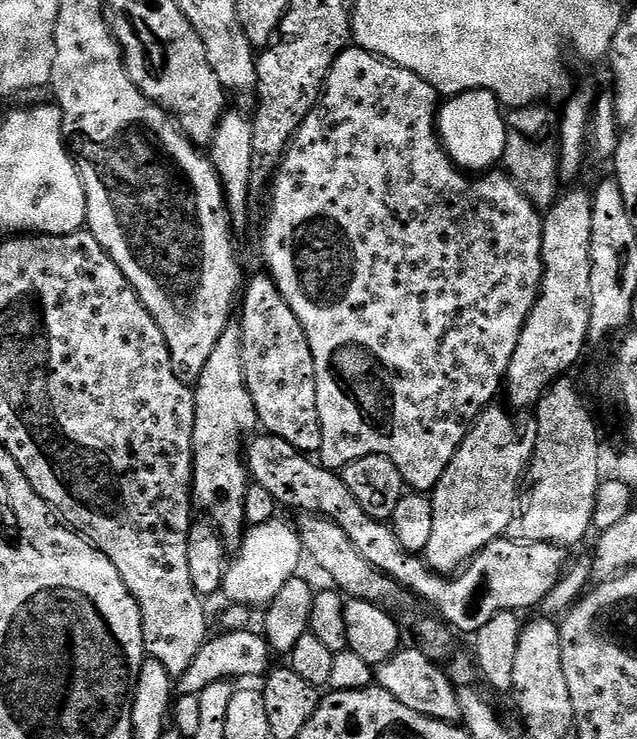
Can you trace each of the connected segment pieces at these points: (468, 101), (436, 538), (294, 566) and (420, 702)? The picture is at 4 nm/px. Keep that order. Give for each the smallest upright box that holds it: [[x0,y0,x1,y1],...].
[[438,90,510,174],[422,407,538,572],[222,518,302,610],[374,647,461,722]]

